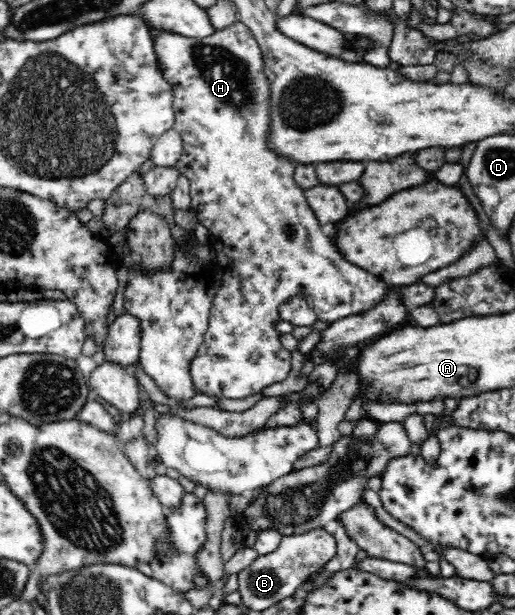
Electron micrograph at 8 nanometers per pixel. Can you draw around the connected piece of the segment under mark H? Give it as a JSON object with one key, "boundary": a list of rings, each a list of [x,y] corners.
{"boundary":[[[237,20],[233,25],[227,26],[221,31],[216,31],[213,35],[204,38],[183,37],[182,35],[175,35],[174,33],[167,33],[163,31],[154,31],[151,29],[153,35],[153,43],[155,46],[155,54],[157,54],[157,62],[161,66],[161,72],[165,80],[171,84],[173,88],[173,106],[175,113],[175,123],[173,128],[181,134],[183,138],[183,155],[177,161],[178,172],[185,175],[190,181],[190,209],[193,210],[201,224],[203,224],[208,232],[217,239],[218,249],[215,251],[215,259],[212,262],[219,263],[225,267],[221,272],[222,282],[217,287],[217,291],[213,300],[213,307],[208,323],[208,331],[204,337],[203,344],[199,347],[195,360],[191,361],[191,378],[195,385],[198,394],[203,394],[209,397],[225,398],[225,399],[245,399],[250,395],[261,393],[263,389],[285,381],[289,372],[291,371],[291,355],[285,349],[280,341],[280,333],[275,329],[275,324],[280,321],[280,314],[278,308],[283,305],[290,297],[299,296],[306,300],[308,307],[313,309],[316,317],[321,322],[333,323],[349,317],[369,311],[375,308],[387,293],[390,286],[381,278],[369,273],[367,270],[349,262],[333,243],[329,232],[321,229],[321,224],[316,218],[314,211],[305,199],[305,190],[293,178],[297,162],[293,158],[277,154],[275,150],[269,148],[269,129],[271,129],[271,88],[269,88],[269,78],[265,74],[265,60],[263,60],[263,52],[259,48],[259,42],[255,39],[252,31],[243,22]]]}

